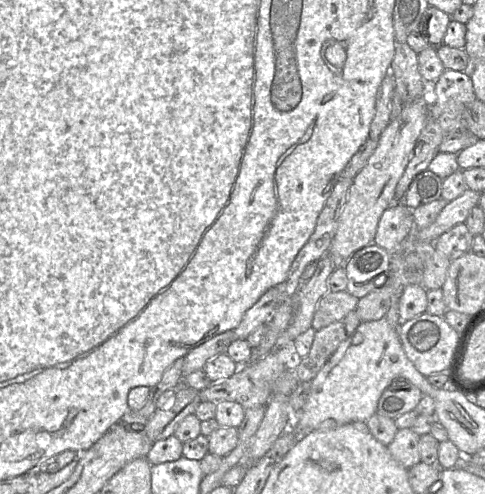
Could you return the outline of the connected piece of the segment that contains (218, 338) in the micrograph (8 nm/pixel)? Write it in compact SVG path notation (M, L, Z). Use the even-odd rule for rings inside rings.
M234 331L218 334L191 350L184 357L183 378L196 370L203 370L204 365L212 358L226 353L228 346L236 340Z

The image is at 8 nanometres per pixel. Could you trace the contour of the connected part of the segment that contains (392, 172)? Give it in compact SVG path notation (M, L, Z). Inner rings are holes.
M424 97L406 101L401 113L394 117L380 135L378 145L367 164L353 178L346 204L338 221L329 253L336 267L358 250L374 242L378 223L383 212L395 203L395 189L402 177L428 117L428 106Z

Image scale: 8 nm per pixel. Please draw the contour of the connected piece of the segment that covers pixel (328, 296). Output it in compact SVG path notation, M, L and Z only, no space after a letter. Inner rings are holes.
M346 290L328 291L319 301L312 320L312 328L316 331L331 323L343 319L349 312L356 309L359 298Z

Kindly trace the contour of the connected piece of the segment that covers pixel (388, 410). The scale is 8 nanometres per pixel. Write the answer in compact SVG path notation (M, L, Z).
M396 378L386 388L377 406L380 415L396 419L416 408L423 396L422 391L405 378Z

